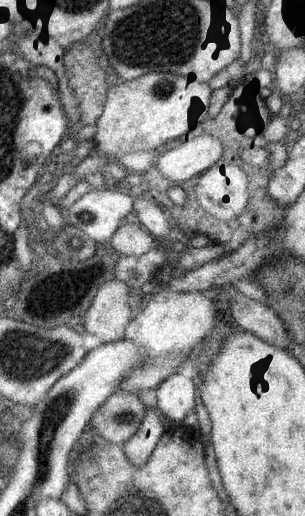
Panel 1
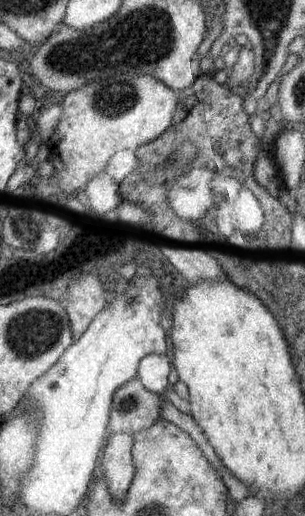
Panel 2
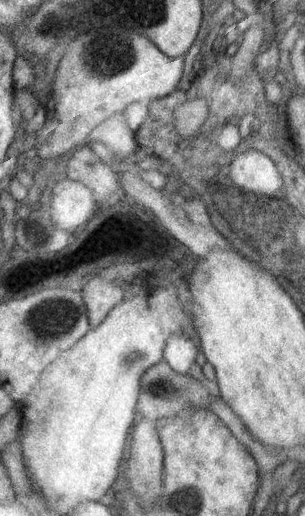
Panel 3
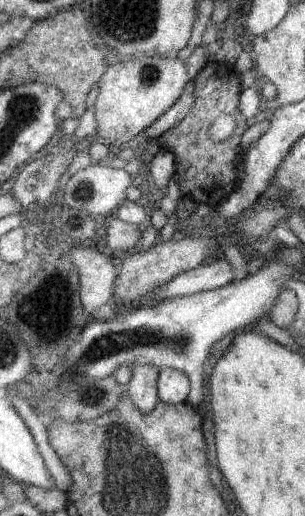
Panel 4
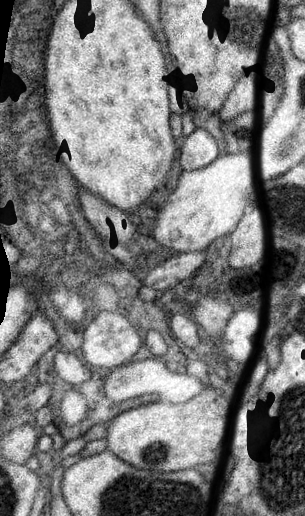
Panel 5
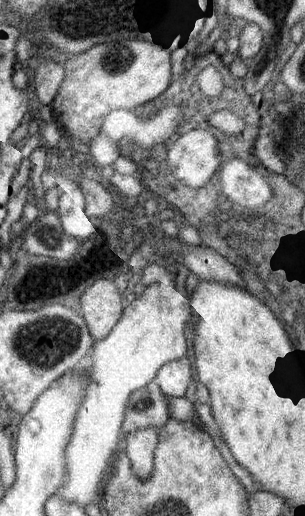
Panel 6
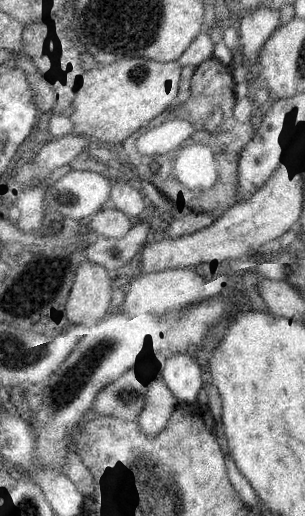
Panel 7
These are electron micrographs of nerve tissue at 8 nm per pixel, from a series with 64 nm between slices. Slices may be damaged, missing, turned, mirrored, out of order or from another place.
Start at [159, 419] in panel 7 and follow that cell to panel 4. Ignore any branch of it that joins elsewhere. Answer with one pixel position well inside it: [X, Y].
[142, 387]

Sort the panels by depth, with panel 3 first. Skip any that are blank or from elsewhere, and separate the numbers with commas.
3, 2, 6, 5, 1, 7, 4

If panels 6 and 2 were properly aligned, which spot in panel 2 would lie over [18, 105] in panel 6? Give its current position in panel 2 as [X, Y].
[19, 146]

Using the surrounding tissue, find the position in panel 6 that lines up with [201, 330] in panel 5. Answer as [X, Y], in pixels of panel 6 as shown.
[111, 191]

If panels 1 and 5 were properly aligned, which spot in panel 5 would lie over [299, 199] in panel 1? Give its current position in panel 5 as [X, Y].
[33, 318]

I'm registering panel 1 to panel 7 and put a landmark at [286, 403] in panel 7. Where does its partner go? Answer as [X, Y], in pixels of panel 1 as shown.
[276, 437]

